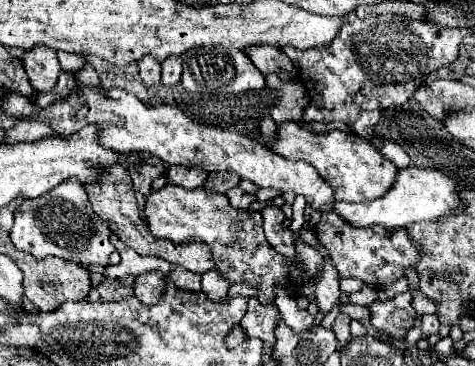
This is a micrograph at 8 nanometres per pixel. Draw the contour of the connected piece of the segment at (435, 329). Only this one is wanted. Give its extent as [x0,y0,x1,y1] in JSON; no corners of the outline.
[421,315,439,337]

